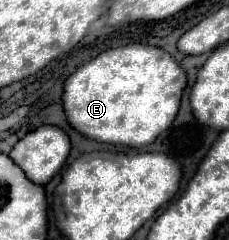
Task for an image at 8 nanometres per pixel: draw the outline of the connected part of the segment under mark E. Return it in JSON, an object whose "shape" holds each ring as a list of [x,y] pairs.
{"shape":[[[128,43],[102,51],[90,63],[78,67],[64,83],[64,111],[68,123],[98,143],[142,147],[166,131],[186,89],[186,71],[162,49]]]}

